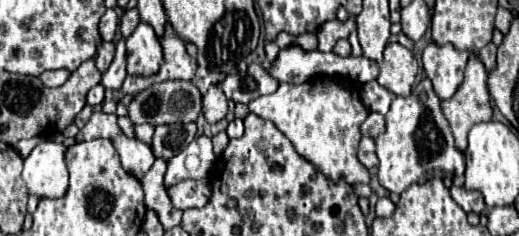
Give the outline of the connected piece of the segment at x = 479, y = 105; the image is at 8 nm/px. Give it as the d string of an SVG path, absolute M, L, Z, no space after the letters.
M473 51L465 69L465 79L447 101L441 101L443 115L447 117L455 135L455 145L467 149L467 133L475 123L491 119L491 99L487 91L487 71Z

